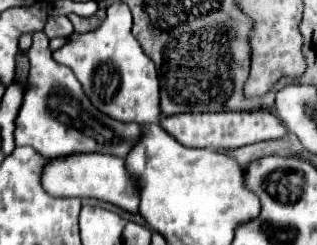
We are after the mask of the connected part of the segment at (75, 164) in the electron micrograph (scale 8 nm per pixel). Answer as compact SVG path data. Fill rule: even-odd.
M75 153L67 157L49 159L41 171L41 185L43 189L55 199L69 199L69 197L89 197L113 203L129 213L137 213L137 189L129 175L125 175L123 159L115 155L103 153Z

